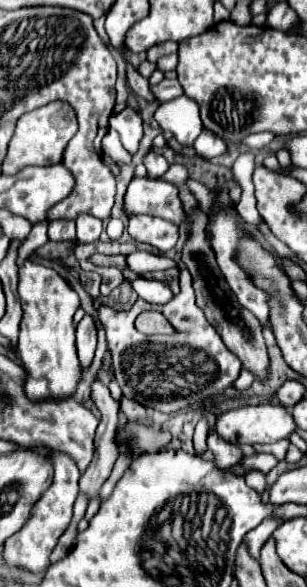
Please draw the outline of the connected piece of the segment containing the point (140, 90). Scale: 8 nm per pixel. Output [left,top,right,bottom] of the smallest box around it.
[126,65,154,101]

